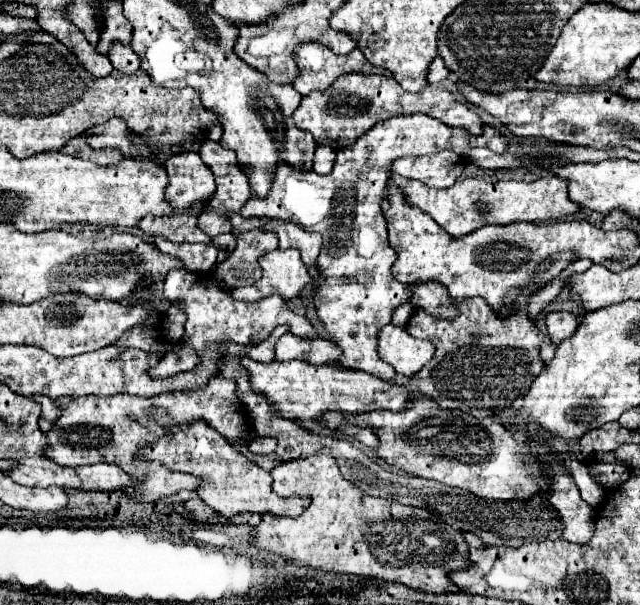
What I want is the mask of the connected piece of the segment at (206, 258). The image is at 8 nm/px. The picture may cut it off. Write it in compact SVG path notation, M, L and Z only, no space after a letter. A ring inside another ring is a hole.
M153 236L151 242L165 254L181 258L191 272L209 272L211 266L217 262L219 248L213 244L175 244L167 238Z

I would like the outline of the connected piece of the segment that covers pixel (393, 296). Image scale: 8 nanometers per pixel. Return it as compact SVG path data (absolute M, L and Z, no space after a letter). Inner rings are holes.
M425 114L397 116L373 126L373 130L361 136L353 146L341 148L329 176L319 176L313 170L299 172L279 162L267 198L257 198L253 194L241 208L243 218L277 218L293 222L309 232L321 232L323 250L317 258L317 268L323 280L315 292L315 306L327 332L331 332L335 344L343 350L339 362L343 368L395 380L393 366L383 362L377 354L377 330L393 318L401 304L411 302L411 288L397 282L391 274L397 254L387 242L387 222L381 214L391 162L401 156L423 156L439 150L463 154L463 150L473 146L485 146L503 154L507 140L491 126L485 126L481 136L473 136L467 130L445 126Z

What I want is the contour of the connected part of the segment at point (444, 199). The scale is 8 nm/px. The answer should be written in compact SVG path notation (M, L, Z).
M547 174L537 182L511 182L511 180L483 180L459 178L451 188L429 188L417 180L397 178L395 184L403 188L407 202L427 212L449 236L459 238L471 234L485 224L511 224L565 218L577 214L581 208L569 200L567 182L555 174Z

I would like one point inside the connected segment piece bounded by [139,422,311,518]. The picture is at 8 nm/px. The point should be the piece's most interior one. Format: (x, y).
(232, 484)

